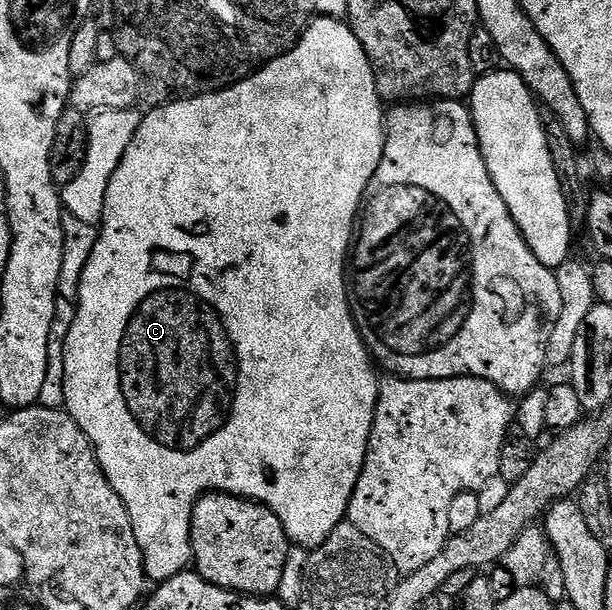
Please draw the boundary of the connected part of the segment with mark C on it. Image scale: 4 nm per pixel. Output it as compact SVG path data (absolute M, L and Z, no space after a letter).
M317 16L304 30L302 40L297 43L291 53L274 59L271 65L264 66L262 71L252 73L248 76L248 80L240 82L238 87L222 89L215 95L195 97L195 99L186 99L185 101L171 101L169 105L149 108L147 110L149 113L145 112L141 116L140 126L134 137L130 139L126 153L122 155L118 171L114 171L114 175L106 187L104 216L100 218L96 241L93 243L88 262L85 263L84 270L78 278L80 286L76 289L76 295L74 294L76 314L73 317L69 333L64 339L63 408L72 418L73 424L84 433L88 442L91 443L96 452L96 462L100 465L104 478L110 483L112 490L120 496L126 507L128 518L132 524L130 537L138 550L138 556L144 566L145 578L149 582L168 581L174 575L183 573L189 568L192 509L196 506L196 500L203 497L205 493L229 493L231 497L245 497L248 501L263 505L265 509L269 509L279 519L289 542L305 551L318 548L345 520L348 500L352 497L352 490L356 488L360 471L364 466L364 451L369 431L372 429L372 416L376 414L376 399L381 383L381 378L376 377L377 370L374 368L374 362L368 348L364 346L364 341L356 329L356 321L348 309L348 290L346 288L346 258L349 256L350 246L354 241L354 226L357 224L358 214L362 209L364 192L368 189L368 183L382 159L382 151L384 150L386 113L383 108L380 110L380 105L382 106L382 98L376 91L372 67L369 65L356 36L343 20Z

